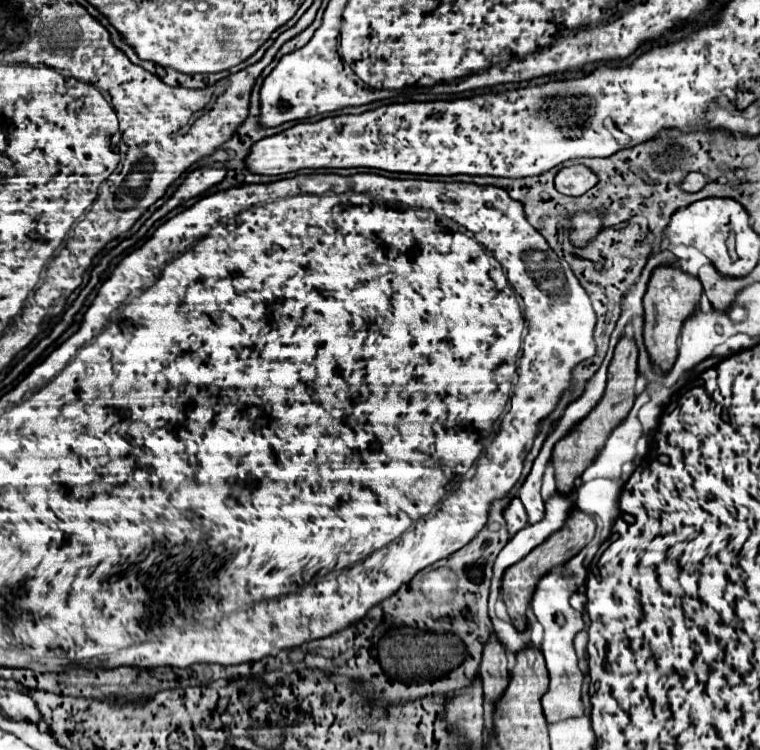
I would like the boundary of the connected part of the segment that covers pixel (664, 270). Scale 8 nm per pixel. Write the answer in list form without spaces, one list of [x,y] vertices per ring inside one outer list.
[[[675,264],[657,266],[657,270],[653,272],[647,294],[643,298],[643,306],[645,306],[643,338],[645,338],[645,346],[649,350],[651,360],[661,370],[671,368],[673,362],[677,360],[677,336],[681,332],[681,324],[697,308],[701,292],[703,292],[703,286],[701,286],[699,276],[687,274]]]

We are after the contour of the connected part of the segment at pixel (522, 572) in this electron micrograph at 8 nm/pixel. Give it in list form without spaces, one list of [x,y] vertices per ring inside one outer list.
[[[575,506],[569,512],[569,516],[567,516],[567,520],[565,520],[565,524],[563,524],[561,530],[553,532],[543,544],[539,544],[537,548],[533,548],[525,558],[521,558],[517,564],[513,564],[513,566],[509,566],[505,570],[505,574],[503,574],[503,600],[507,604],[507,610],[509,610],[509,616],[511,616],[513,624],[519,630],[523,630],[525,624],[527,624],[525,612],[527,612],[529,600],[533,596],[533,590],[535,590],[535,584],[539,582],[539,578],[543,574],[547,574],[553,566],[563,564],[571,556],[575,556],[583,546],[587,546],[591,542],[593,534],[595,534],[595,520],[593,520],[593,516],[589,516],[587,512],[583,512],[583,510],[579,510]]]

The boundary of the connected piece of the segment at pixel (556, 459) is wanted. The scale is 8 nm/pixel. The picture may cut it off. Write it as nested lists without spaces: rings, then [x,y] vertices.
[[[623,334],[615,346],[615,354],[613,360],[609,364],[609,372],[607,372],[607,388],[603,398],[599,400],[599,404],[589,412],[589,416],[585,416],[583,420],[579,420],[579,424],[567,434],[563,436],[563,440],[559,440],[559,444],[555,444],[553,448],[553,466],[555,466],[555,478],[557,478],[557,490],[567,494],[573,484],[575,478],[583,474],[583,470],[589,466],[589,462],[595,458],[595,454],[599,452],[599,448],[605,444],[609,432],[629,414],[633,402],[635,402],[635,378],[637,378],[637,342],[635,338],[629,338],[627,334]]]

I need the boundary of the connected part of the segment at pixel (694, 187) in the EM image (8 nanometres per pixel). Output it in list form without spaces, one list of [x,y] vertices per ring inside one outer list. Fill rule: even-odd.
[[[689,172],[687,178],[683,180],[683,190],[687,190],[687,192],[697,192],[697,190],[701,190],[705,184],[707,184],[707,180],[705,180],[699,172]]]

